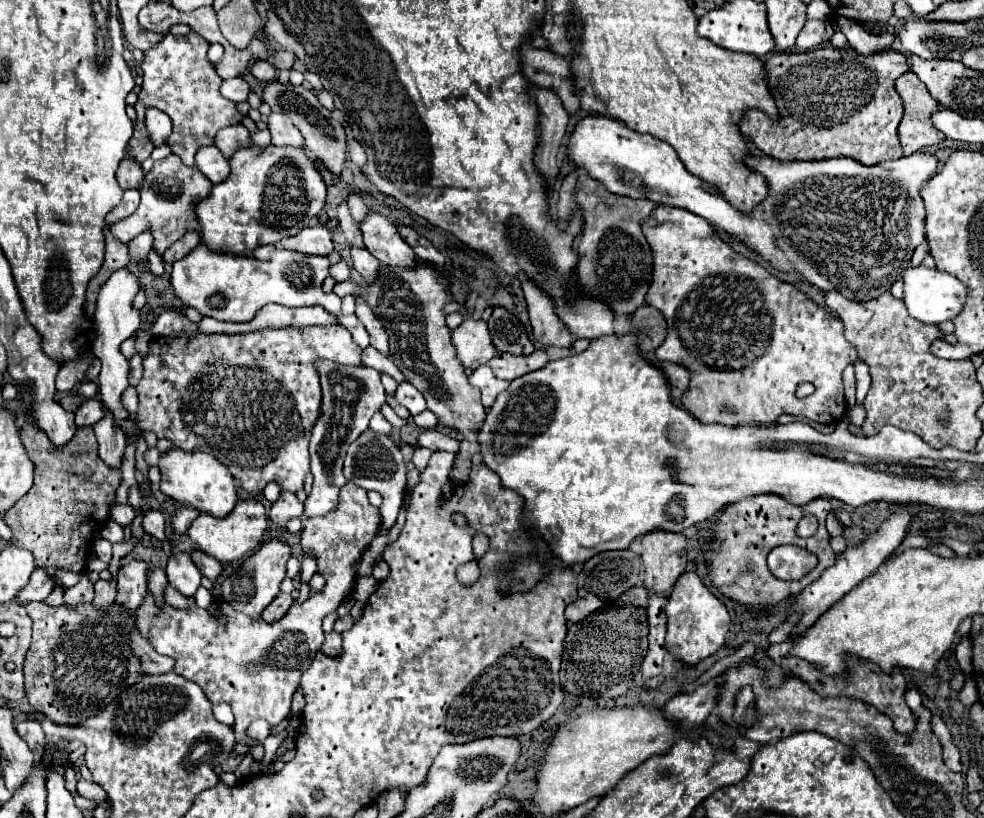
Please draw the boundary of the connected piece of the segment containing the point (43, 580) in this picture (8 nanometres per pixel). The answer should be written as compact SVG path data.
M36 569L32 573L28 585L18 593L16 603L24 605L24 603L32 603L32 601L44 601L52 589L54 589L54 585L52 585L52 579L46 575L46 571Z

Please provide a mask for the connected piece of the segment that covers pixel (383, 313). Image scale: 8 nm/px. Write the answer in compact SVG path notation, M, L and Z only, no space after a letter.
M416 263L416 267L412 269L394 269L394 267L382 267L380 275L378 275L378 281L372 283L372 285L366 285L366 287L360 287L352 281L342 281L342 283L336 283L334 289L332 289L340 299L346 297L346 295L362 295L364 301L374 309L374 313L378 315L378 319L384 323L386 327L386 333L390 337L390 357L392 361L398 365L398 369L408 377L408 381L422 391L426 403L428 403L428 409L438 417L440 423L444 423L446 427L450 429L456 429L460 431L466 439L464 443L460 443L460 451L456 453L456 463L452 467L452 473L450 473L450 479L452 483L456 485L462 485L469 480L469 474L471 471L472 463L470 458L476 451L478 451L478 443L476 443L476 437L478 437L478 429L484 421L484 407L480 403L480 391L476 387L472 387L468 383L468 377L464 375L464 367L462 363L456 359L456 353L454 353L454 345L450 343L450 329L446 327L446 317L444 317L444 305L450 301L450 291L448 291L448 283L444 277L438 275L438 271L426 263Z

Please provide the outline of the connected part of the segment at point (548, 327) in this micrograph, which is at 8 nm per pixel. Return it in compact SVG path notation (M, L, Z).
M520 277L520 281L524 289L524 299L528 305L528 317L530 317L534 339L540 341L544 347L554 345L554 347L570 349L574 343L574 337L558 319L550 297L544 295L544 291L540 291L538 287L534 287L534 283L530 283L528 277L526 279Z

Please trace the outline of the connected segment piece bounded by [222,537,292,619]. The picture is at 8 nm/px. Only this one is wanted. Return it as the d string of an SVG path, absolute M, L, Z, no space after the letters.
M268 539L266 543L262 543L262 547L252 553L246 561L242 561L242 565L222 583L222 597L240 613L252 617L252 619L260 619L264 607L270 603L270 599L274 599L280 593L280 583L286 577L286 563L292 555L292 549L288 545L286 539Z

